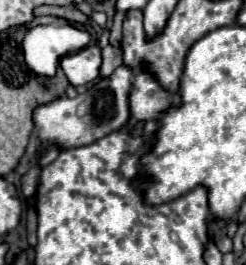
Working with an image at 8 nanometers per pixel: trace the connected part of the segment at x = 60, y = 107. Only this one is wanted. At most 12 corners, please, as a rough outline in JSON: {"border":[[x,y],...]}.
{"border":[[133,70],[35,110],[43,146],[91,144],[129,124]]}

